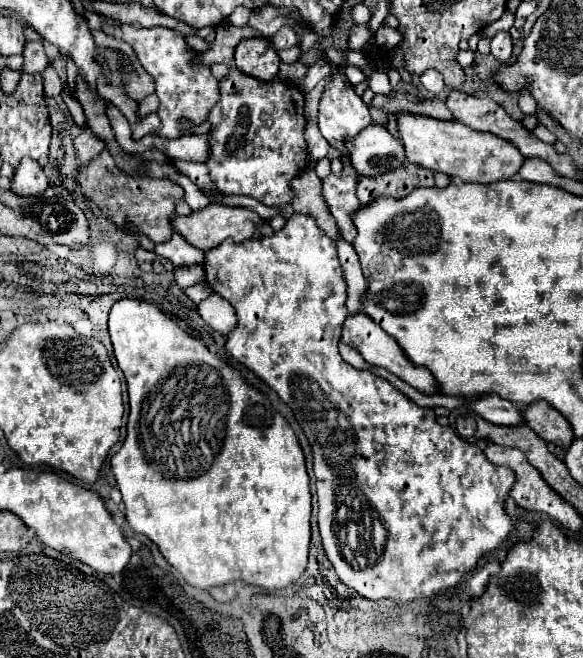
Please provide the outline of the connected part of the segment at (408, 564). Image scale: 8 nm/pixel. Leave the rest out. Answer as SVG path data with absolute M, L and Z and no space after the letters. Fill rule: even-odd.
M294 213L288 217L286 225L280 231L274 231L270 237L258 237L258 239L246 239L244 243L234 243L232 239L226 239L218 247L210 249L204 253L204 271L206 271L206 281L212 287L214 293L222 295L236 311L238 323L236 327L228 333L226 337L226 351L236 357L242 365L246 365L250 371L254 371L266 385L270 385L280 399L292 407L296 421L300 423L302 431L306 433L312 451L314 451L314 475L316 475L316 489L318 489L318 527L320 527L320 537L322 545L326 551L326 557L330 559L332 567L336 569L340 581L360 593L362 597L370 601L380 601L380 599L390 599L396 603L406 603L418 597L432 597L436 593L442 593L450 587L454 587L462 575L476 565L482 553L492 551L508 537L512 531L512 523L508 515L504 513L504 497L514 485L514 475L510 467L496 467L490 463L484 453L478 449L478 445L464 441L458 437L458 433L452 427L442 427L436 423L434 411L430 407L420 407L414 401L410 401L406 395L402 395L394 385L390 385L386 379L374 375L372 371L360 371L348 365L338 351L340 343L340 327L344 319L348 317L346 311L346 279L342 273L342 265L336 255L336 241L330 239L310 215L300 215ZM372 515L374 521L378 519L380 525L384 527L384 537L376 537L372 533Z

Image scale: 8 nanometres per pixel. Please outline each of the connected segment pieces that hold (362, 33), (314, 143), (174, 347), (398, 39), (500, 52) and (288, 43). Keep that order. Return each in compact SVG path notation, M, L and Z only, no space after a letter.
M358 25L350 31L350 49L352 51L362 51L364 43L370 39L370 31L368 25Z
M308 121L306 131L304 131L304 137L306 137L306 143L308 143L308 153L310 153L314 159L324 159L326 153L328 153L328 149L330 149L330 145L328 145L328 141L320 135L316 121Z
M120 299L110 309L110 337L114 345L114 355L118 367L122 369L128 395L130 395L130 415L128 415L128 435L122 449L112 457L112 473L116 485L122 493L122 503L126 507L124 515L128 525L146 537L150 537L164 559L176 567L192 587L210 589L216 585L226 585L234 581L246 581L250 585L258 585L264 589L280 589L294 583L306 569L308 563L308 545L310 545L310 477L306 473L306 461L302 447L294 429L286 423L286 419L272 407L270 399L264 397L258 389L248 385L242 379L242 373L222 361L218 355L210 353L208 347L180 329L168 315L164 315L156 305L140 299Z
M382 25L382 27L378 29L378 35L376 35L376 45L382 47L382 49L386 49L386 51L392 51L394 47L398 47L398 45L402 43L402 39L404 39L404 37L402 37L400 31Z
M500 31L492 37L492 55L500 63L508 63L512 57L512 37L506 31Z
M284 26L272 37L272 43L276 49L290 49L298 43L298 37L291 27Z

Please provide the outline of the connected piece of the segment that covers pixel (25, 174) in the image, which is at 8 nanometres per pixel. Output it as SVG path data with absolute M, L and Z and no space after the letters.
M22 159L12 175L10 187L18 195L40 195L48 189L48 179L36 159Z

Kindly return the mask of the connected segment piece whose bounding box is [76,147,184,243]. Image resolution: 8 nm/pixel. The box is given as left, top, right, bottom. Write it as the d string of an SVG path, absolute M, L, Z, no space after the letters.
M104 147L104 151L94 157L86 167L78 167L76 183L86 199L96 203L106 219L110 219L124 233L140 233L154 243L166 243L172 237L170 221L174 217L174 203L182 199L184 191L170 179L138 179L120 171Z

